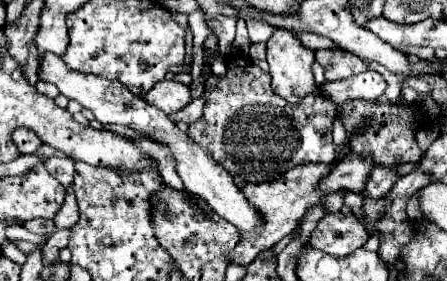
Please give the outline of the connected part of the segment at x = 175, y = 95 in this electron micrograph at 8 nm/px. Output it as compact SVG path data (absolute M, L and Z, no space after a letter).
M162 80L154 84L154 88L148 90L148 94L144 94L142 98L166 114L184 108L192 100L190 88L178 80Z

